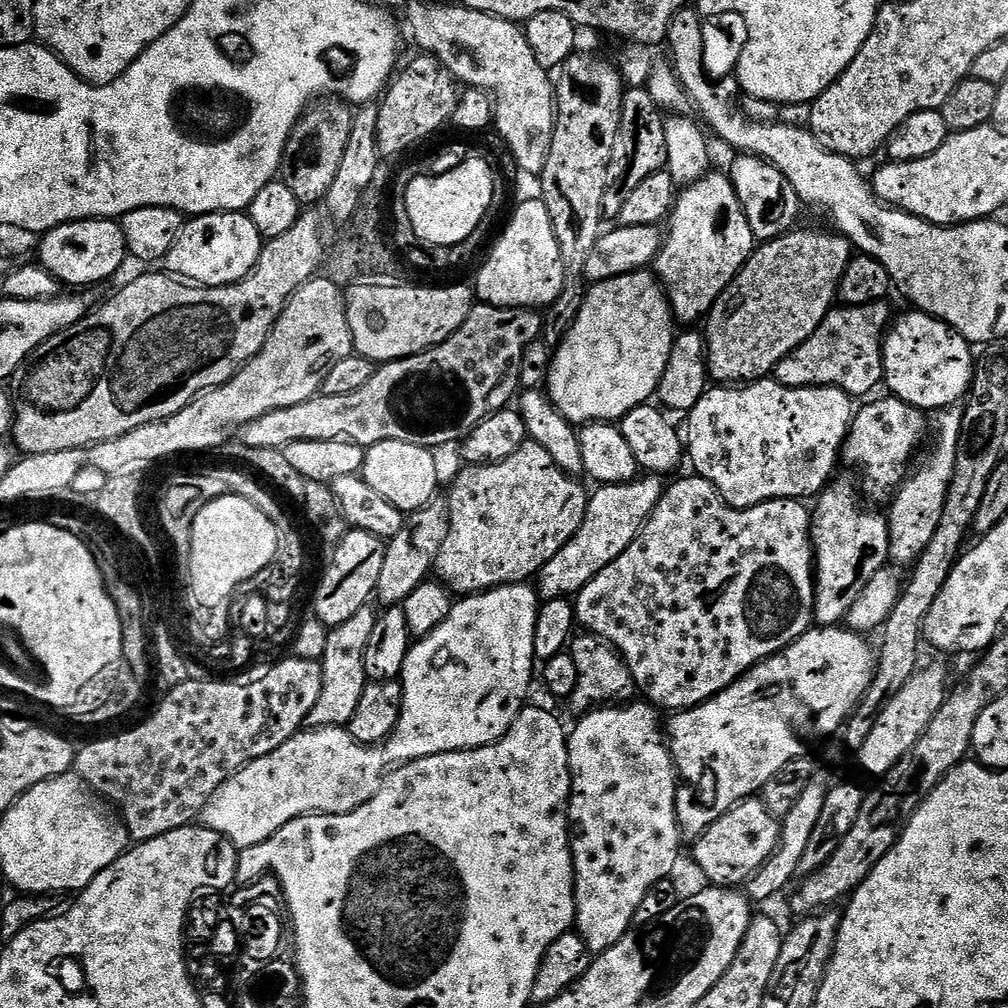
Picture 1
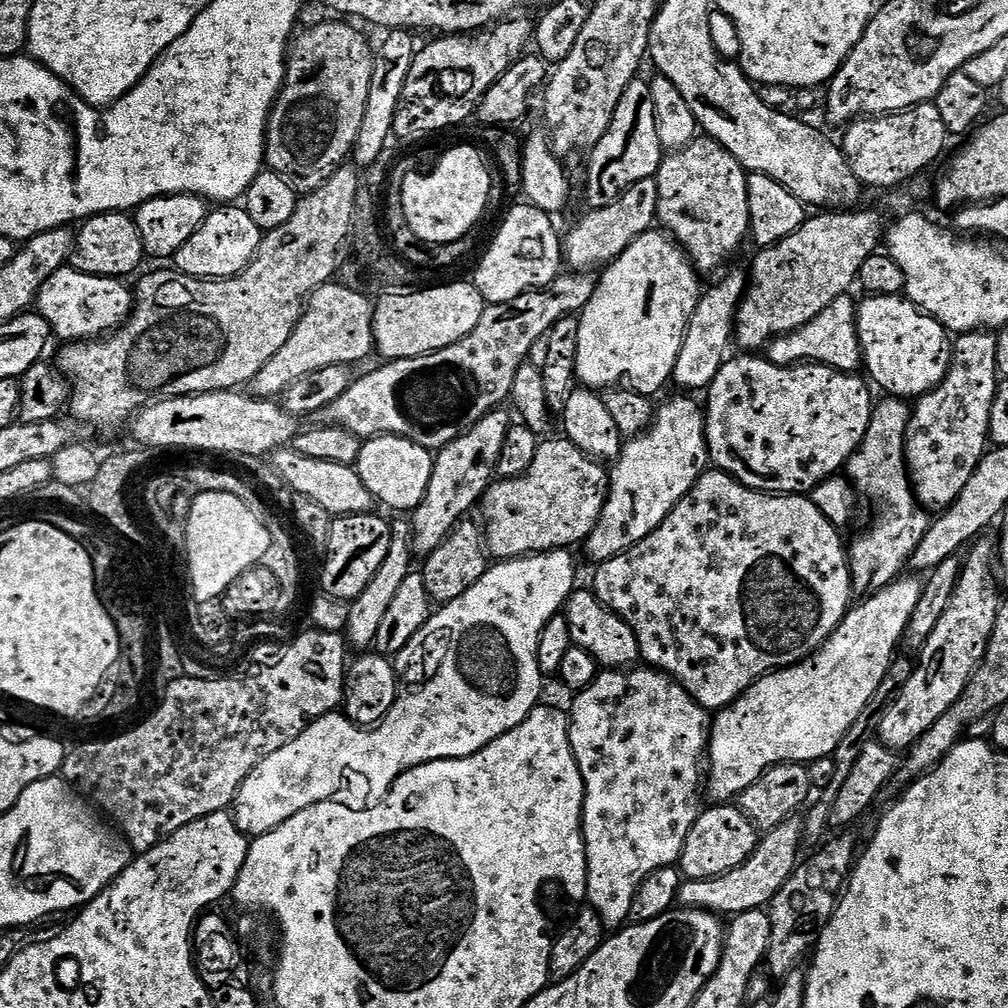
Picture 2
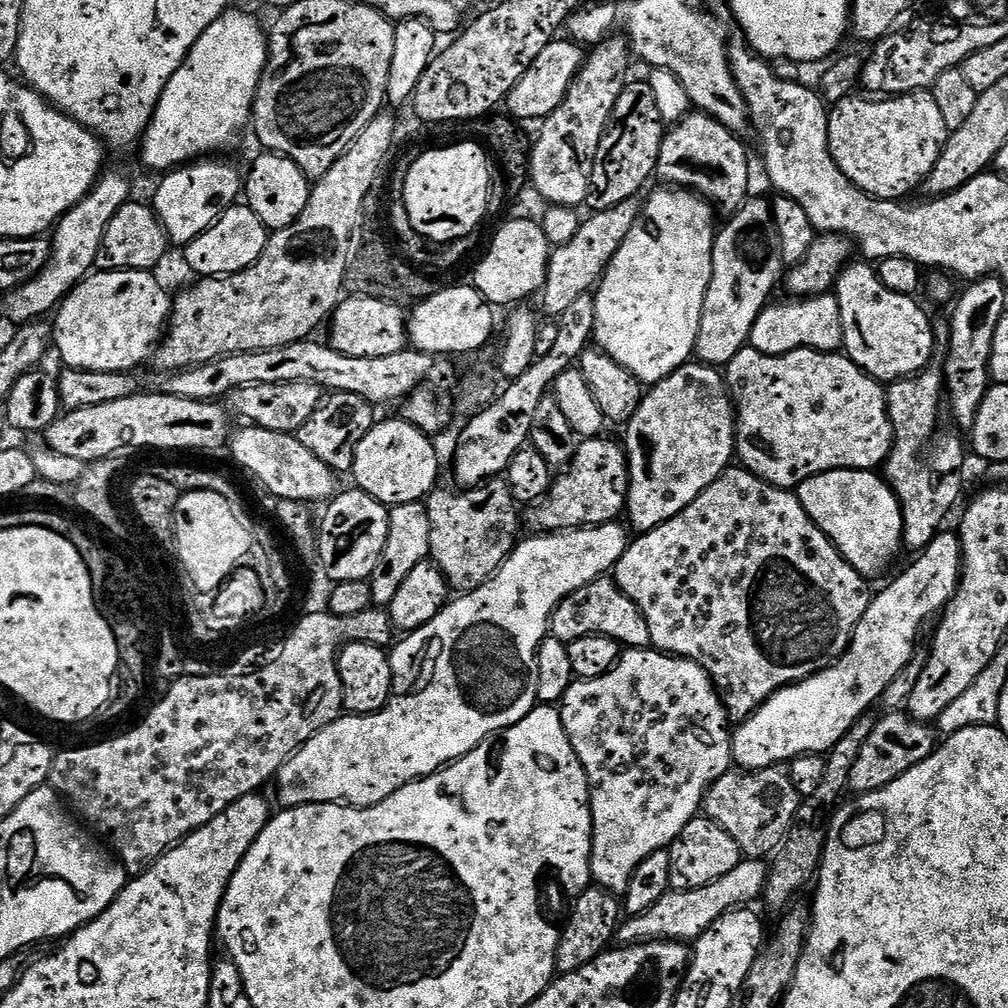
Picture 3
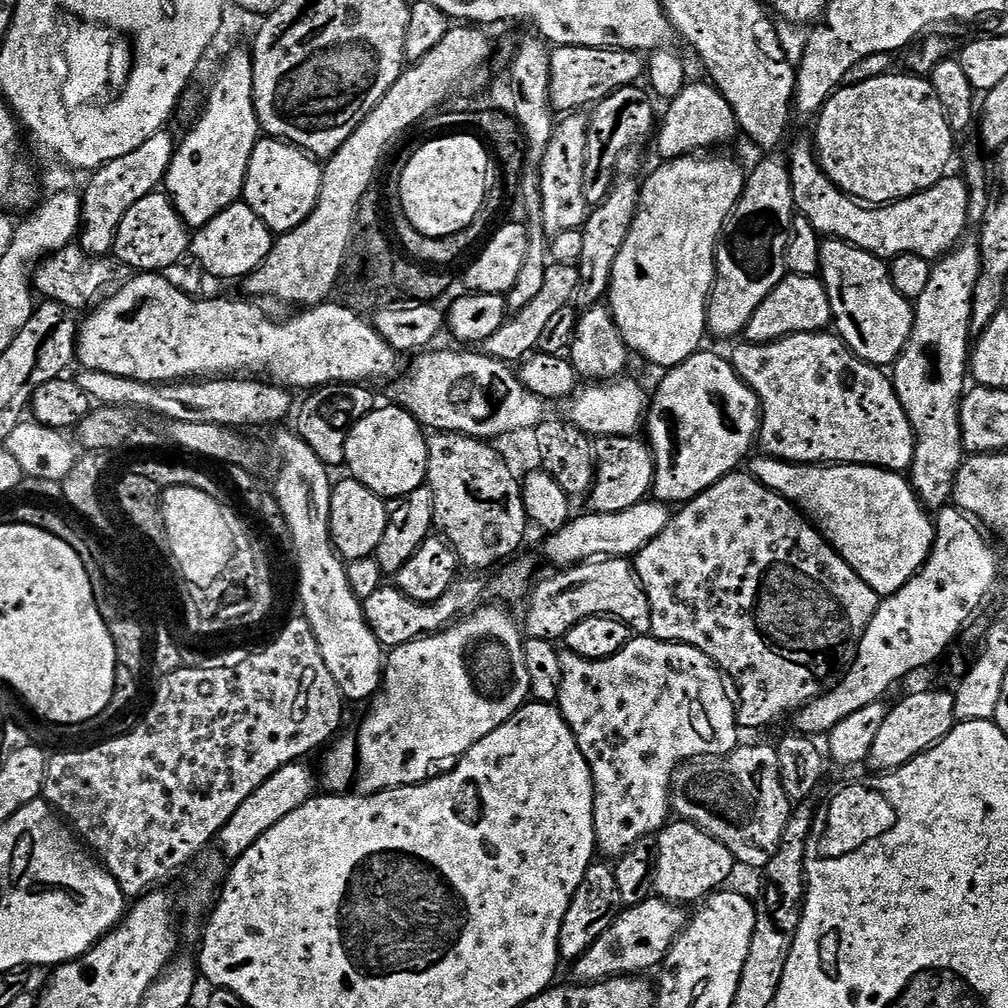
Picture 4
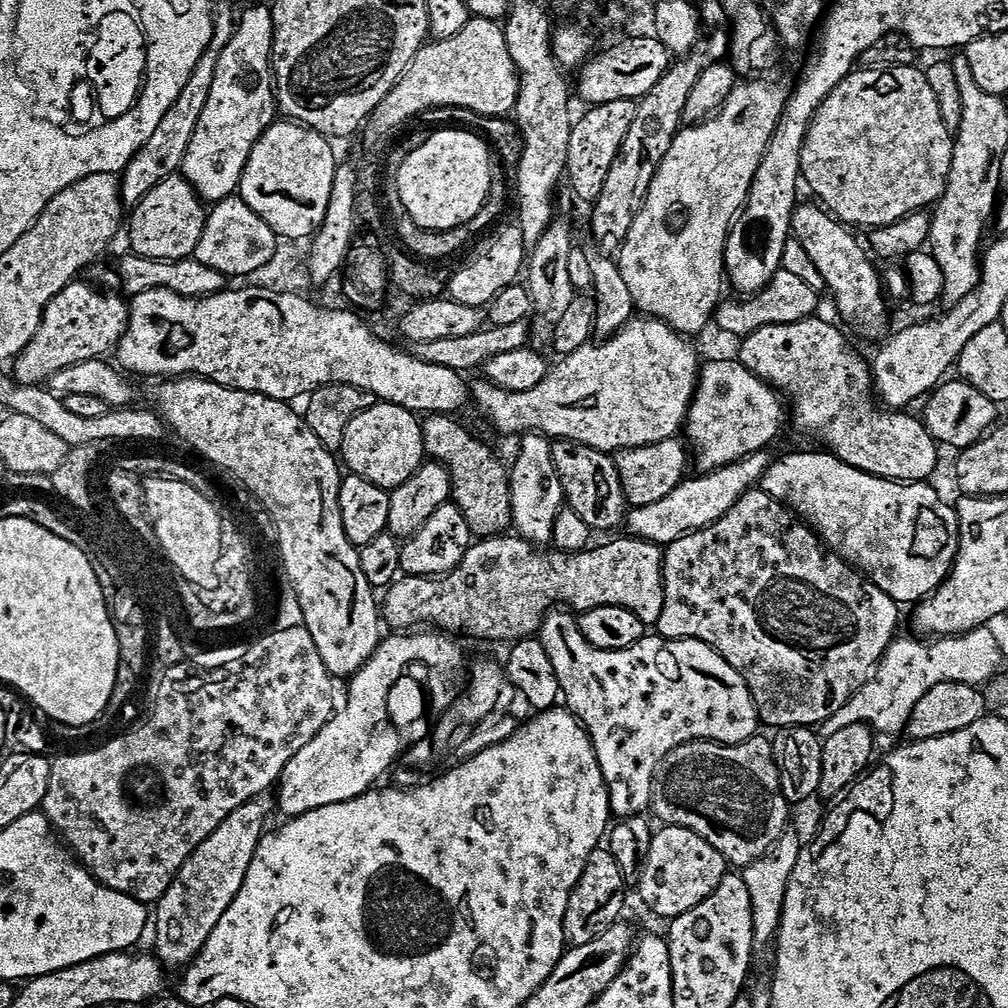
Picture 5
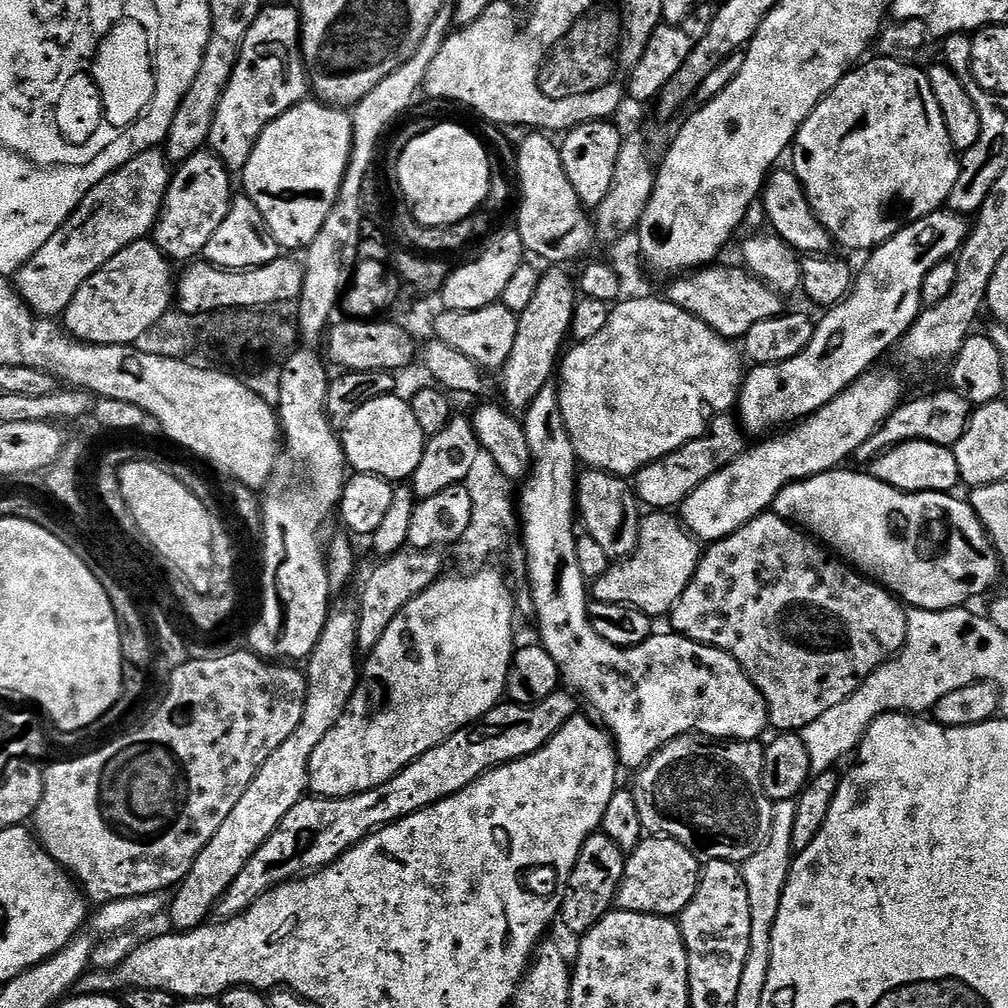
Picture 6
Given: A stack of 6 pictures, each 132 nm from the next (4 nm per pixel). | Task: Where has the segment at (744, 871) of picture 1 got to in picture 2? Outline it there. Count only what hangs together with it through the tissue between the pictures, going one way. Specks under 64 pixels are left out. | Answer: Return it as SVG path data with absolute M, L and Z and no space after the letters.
M720 802L712 807L716 808L705 807L701 811L694 826L690 826L690 834L686 834L678 861L684 880L709 880L724 876L745 864L760 844L761 833L740 807L728 802Z

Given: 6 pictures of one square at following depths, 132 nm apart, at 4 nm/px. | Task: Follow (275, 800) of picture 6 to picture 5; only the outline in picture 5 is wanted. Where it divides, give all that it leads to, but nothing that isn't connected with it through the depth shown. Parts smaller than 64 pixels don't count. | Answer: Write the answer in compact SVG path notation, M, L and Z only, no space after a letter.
M265 794L255 800L238 806L186 858L182 870L170 882L166 894L154 905L154 932L156 928L156 949L154 955L165 969L183 970L195 960L196 955L206 946L206 938L214 934L214 926L222 922L222 914L230 910L230 902L238 898L238 890L242 890L242 882L246 878L246 870L250 870L250 862L254 862L254 850L258 850L263 838L268 815L274 812L274 800Z

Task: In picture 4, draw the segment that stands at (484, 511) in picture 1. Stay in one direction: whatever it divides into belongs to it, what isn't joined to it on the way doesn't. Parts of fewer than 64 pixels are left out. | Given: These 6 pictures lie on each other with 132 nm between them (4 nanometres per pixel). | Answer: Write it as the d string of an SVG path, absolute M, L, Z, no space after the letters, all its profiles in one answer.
M601 436L595 441L594 451L595 476L590 491L591 511L621 512L622 510L630 510L630 506L642 503L652 492L652 479L656 473L656 459L652 457L651 447L643 439L636 436Z

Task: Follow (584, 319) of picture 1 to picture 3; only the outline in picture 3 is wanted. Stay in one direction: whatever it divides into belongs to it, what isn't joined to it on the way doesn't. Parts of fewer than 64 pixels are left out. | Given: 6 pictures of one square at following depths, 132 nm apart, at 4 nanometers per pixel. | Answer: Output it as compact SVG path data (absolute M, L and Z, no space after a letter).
M660 186L648 201L643 201L634 230L626 234L626 242L622 242L618 254L614 254L595 289L595 347L630 370L641 385L661 384L667 376L693 359L702 322L702 306L712 277L712 243L716 241L718 231L712 212L713 205L695 192Z

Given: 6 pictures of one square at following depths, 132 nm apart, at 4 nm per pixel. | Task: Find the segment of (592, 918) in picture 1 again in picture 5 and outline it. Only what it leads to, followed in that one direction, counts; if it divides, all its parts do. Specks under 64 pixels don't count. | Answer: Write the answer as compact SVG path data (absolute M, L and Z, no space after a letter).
M568 610L550 611L544 617L538 638L546 646L550 662L554 662L554 674L558 674L567 711L579 720L592 740L604 785L608 787L613 817L639 816L649 811L656 767L678 746L695 740L741 744L757 735L761 727L756 703L742 674L726 658L697 640L665 640L659 634L648 634L626 650L598 650L582 638L579 619Z

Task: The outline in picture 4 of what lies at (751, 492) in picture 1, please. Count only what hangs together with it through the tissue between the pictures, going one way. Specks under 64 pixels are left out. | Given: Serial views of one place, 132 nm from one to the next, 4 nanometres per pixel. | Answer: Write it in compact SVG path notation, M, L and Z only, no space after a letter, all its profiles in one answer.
M831 331L803 332L793 336L785 336L782 340L776 340L772 344L750 344L740 342L740 345L730 355L730 363L735 368L740 379L751 388L752 393L760 399L760 431L758 433L758 444L771 459L789 460L792 464L867 464L870 468L885 468L888 472L907 473L912 467L914 450L916 449L916 431L912 428L910 418L906 410L902 410L902 402L894 390L891 379L884 376L879 367L867 364L865 360L859 360L853 354L847 344L840 339L839 335Z

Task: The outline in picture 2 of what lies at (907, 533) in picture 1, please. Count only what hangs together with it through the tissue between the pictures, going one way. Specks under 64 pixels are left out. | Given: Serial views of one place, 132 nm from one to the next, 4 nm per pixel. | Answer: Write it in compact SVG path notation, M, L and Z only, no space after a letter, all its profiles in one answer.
M988 330L966 332L955 337L954 343L952 344L950 370L946 374L944 381L942 381L933 392L928 392L926 395L919 397L919 399L915 401L914 407L912 408L912 417L908 423L908 429L906 430L904 461L908 463L908 478L912 481L912 493L916 496L916 501L919 502L921 508L927 510L929 513L939 514L943 512L945 508L949 508L958 498L958 494L962 494L962 486L966 486L966 482L970 482L970 474L974 474L974 470L978 470L980 460L990 444L990 414L992 413L992 407L994 406L994 398L996 397L999 376L998 346L996 345L995 335Z

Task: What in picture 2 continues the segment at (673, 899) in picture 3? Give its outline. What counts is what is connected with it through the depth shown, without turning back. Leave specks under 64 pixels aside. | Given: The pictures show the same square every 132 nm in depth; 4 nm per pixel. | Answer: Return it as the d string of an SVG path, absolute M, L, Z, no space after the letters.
M793 818L774 826L760 837L760 844L750 854L750 858L742 866L730 870L724 876L709 880L684 880L680 886L679 903L686 908L702 908L706 912L719 914L724 918L741 916L755 908L764 910L786 886L790 874L800 863L802 853L800 846L804 841L804 821Z

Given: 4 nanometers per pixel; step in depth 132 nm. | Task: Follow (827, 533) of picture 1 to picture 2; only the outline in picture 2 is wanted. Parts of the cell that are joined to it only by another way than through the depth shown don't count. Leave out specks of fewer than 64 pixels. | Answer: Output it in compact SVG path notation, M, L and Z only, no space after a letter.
M884 398L877 403L872 410L870 426L866 430L866 438L862 438L860 448L848 459L846 476L853 489L861 497L864 496L896 496L896 512L888 508L872 524L869 532L864 532L847 549L848 569L852 575L852 594L856 598L867 598L887 588L889 584L896 583L903 568L909 567L914 550L918 550L918 542L928 533L930 516L921 508L916 496L912 493L912 481L908 478L908 463L904 461L904 443L906 442L906 430L912 417L912 408L909 401L904 398Z

